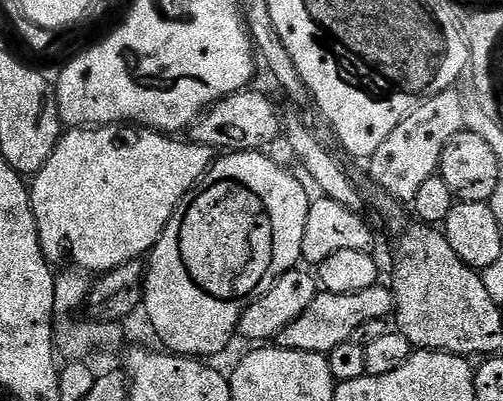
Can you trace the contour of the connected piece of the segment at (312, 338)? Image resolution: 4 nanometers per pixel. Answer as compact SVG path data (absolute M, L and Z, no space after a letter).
M376 284L365 288L361 292L345 292L344 294L328 294L326 292L316 293L313 304L301 312L277 335L278 345L290 350L301 352L313 352L324 356L330 354L331 350L342 342L352 341L355 334L366 322L375 322L392 313L395 309L392 291L383 284Z

